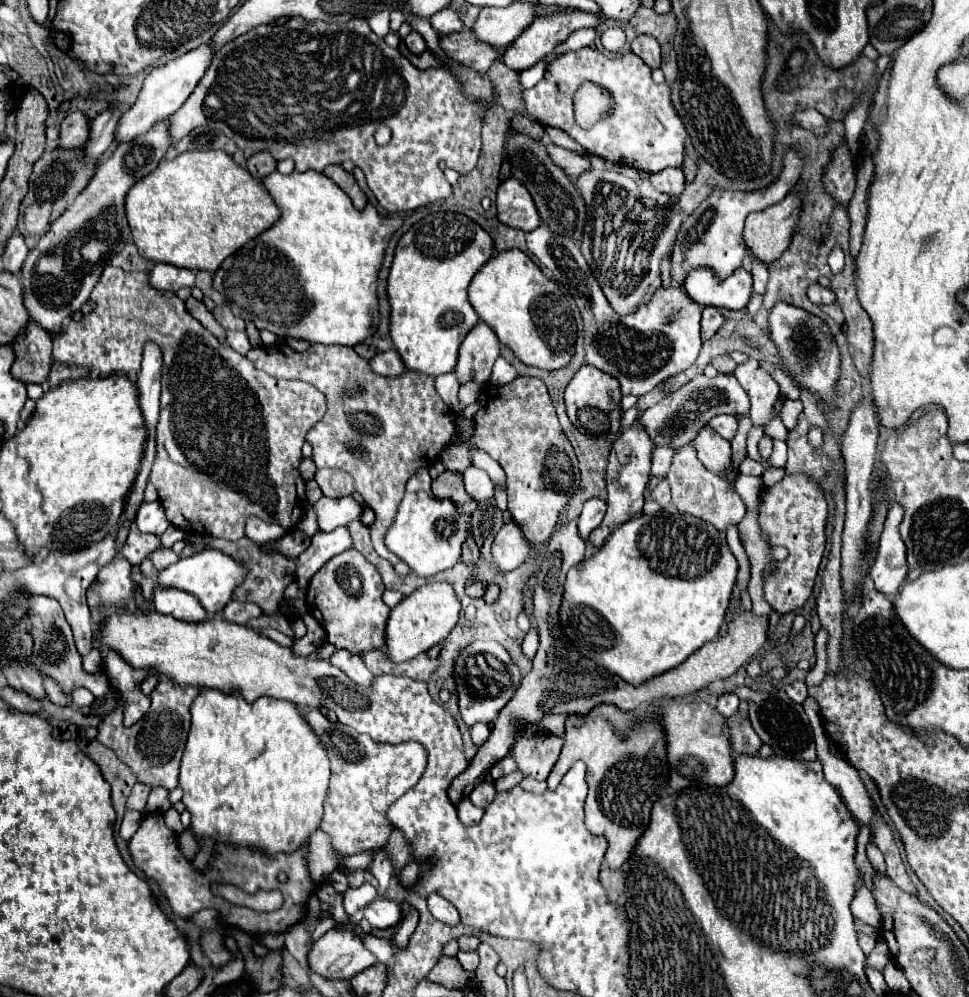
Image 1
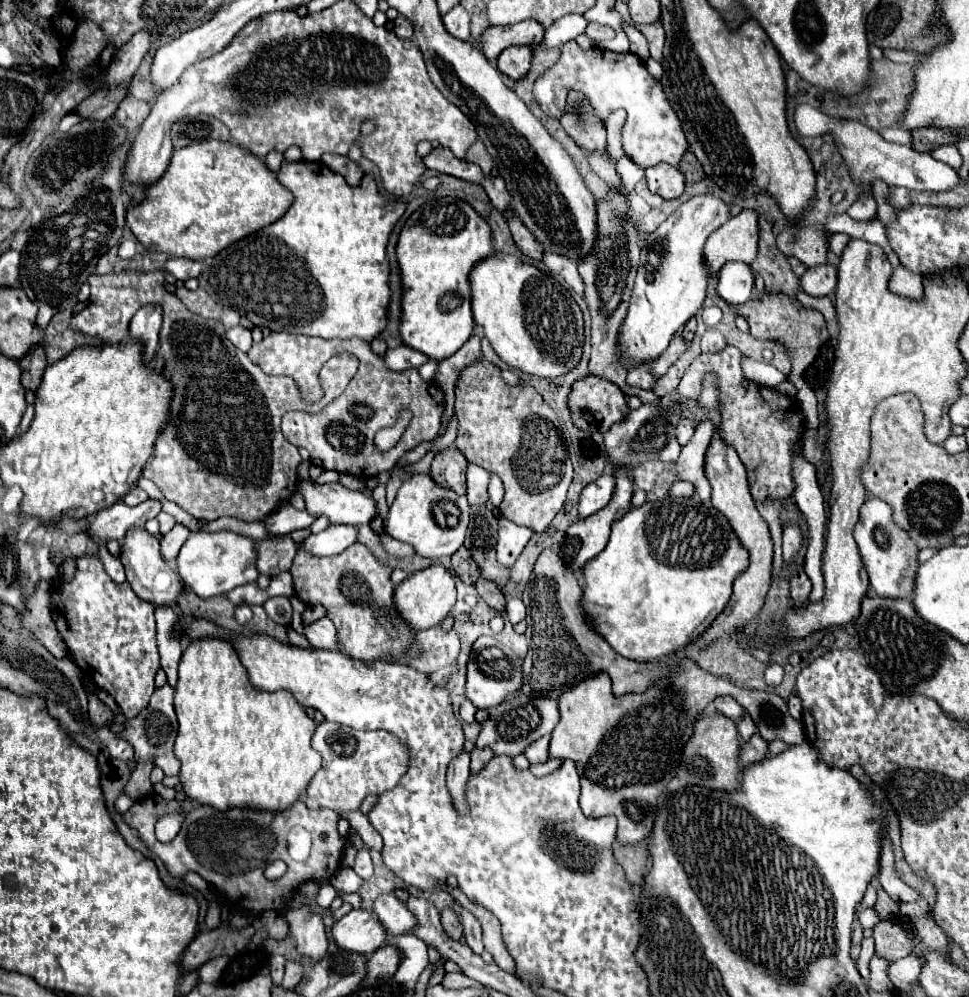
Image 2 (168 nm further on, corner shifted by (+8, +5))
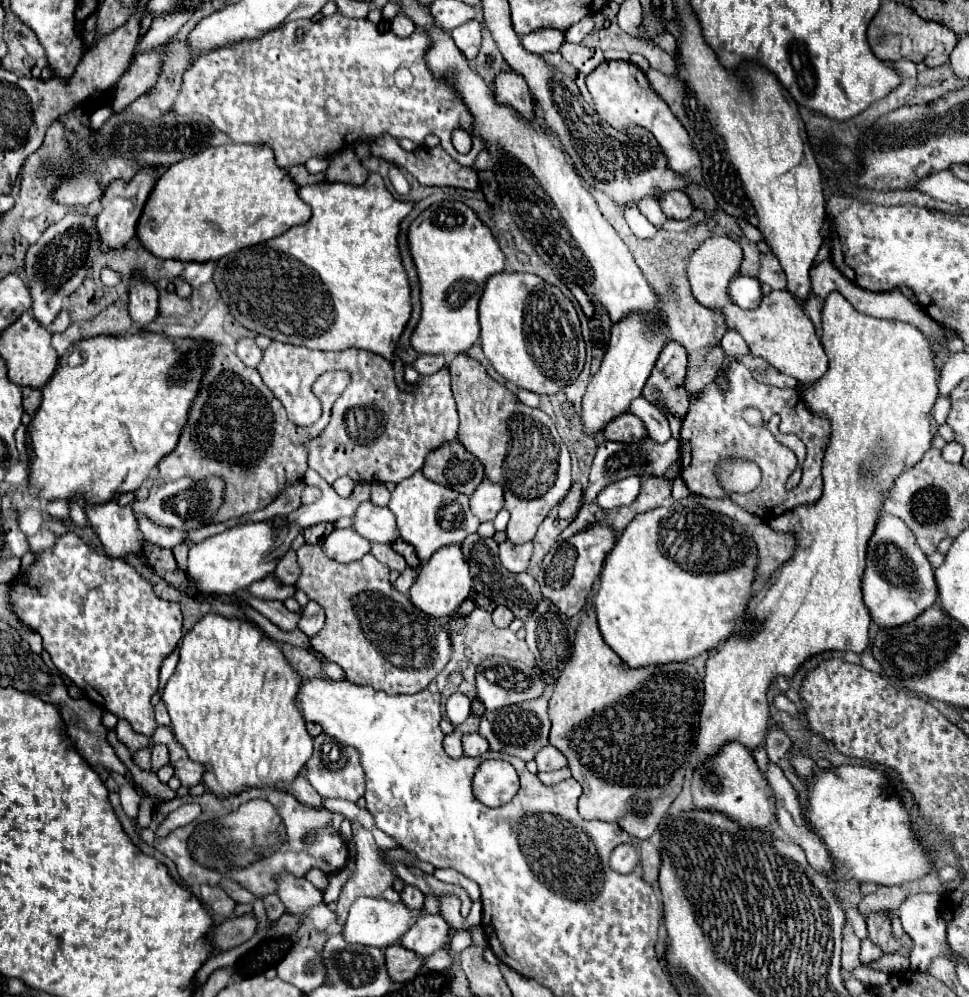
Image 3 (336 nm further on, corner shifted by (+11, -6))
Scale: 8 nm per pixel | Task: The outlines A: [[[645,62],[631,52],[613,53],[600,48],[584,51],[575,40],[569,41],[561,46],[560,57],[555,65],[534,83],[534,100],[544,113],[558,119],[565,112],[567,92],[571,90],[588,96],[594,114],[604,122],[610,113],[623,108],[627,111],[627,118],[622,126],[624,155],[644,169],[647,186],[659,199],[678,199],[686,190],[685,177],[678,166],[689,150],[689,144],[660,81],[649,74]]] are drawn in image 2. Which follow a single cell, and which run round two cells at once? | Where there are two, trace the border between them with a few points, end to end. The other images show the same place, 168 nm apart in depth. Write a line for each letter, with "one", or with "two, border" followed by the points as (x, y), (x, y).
A: two, border (677, 167), (666, 162), (659, 162), (644, 170)

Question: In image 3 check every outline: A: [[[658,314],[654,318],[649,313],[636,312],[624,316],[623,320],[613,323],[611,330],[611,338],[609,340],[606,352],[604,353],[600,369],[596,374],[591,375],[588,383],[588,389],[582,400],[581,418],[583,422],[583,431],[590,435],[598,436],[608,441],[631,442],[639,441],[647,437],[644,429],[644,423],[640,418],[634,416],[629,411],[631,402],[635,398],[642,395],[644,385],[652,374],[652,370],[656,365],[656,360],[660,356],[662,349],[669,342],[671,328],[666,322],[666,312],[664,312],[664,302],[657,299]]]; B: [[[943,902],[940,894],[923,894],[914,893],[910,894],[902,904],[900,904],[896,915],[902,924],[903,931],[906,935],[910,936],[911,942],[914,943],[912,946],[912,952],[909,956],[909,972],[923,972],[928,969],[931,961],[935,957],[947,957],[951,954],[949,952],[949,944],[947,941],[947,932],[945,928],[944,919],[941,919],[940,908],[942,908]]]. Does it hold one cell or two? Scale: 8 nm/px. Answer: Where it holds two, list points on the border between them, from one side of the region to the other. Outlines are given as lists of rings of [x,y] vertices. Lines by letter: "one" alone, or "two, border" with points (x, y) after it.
A: two, border (628, 411), (624, 411), (610, 419), (601, 428), (601, 435)
B: one

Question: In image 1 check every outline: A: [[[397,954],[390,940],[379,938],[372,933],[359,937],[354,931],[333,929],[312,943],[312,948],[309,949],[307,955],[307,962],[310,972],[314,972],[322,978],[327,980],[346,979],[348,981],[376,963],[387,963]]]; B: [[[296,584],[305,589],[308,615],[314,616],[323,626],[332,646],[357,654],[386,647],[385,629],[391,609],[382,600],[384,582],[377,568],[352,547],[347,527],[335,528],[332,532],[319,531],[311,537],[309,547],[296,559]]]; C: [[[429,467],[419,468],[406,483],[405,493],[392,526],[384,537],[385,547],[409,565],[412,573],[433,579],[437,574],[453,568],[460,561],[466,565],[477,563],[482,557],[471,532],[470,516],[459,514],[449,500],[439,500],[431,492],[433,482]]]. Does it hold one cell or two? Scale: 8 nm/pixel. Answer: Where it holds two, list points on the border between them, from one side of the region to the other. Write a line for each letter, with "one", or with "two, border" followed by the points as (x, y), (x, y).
A: two, border (360, 936), (361, 942), (378, 962)
B: two, border (352, 547), (345, 549), (328, 560), (312, 576), (305, 590)
C: two, border (470, 532), (461, 544), (461, 560)

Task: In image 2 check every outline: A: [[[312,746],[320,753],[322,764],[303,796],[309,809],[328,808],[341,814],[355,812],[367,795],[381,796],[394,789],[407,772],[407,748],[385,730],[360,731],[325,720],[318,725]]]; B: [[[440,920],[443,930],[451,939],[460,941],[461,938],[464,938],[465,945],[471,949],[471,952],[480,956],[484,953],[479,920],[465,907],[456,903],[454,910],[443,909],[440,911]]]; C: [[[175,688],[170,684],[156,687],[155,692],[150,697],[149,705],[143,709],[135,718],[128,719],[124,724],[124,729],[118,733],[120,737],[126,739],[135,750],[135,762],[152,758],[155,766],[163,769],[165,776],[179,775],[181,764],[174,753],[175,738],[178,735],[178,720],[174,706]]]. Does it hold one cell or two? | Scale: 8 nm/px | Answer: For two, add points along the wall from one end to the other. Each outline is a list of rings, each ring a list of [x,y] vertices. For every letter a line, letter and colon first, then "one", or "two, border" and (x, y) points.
A: one
B: two, border (454, 910), (462, 927), (464, 937)
C: one

